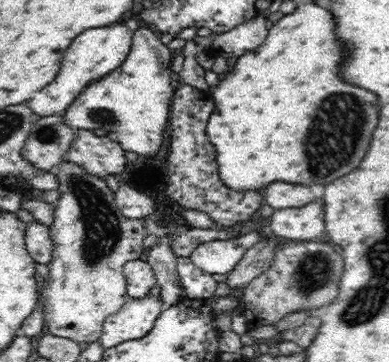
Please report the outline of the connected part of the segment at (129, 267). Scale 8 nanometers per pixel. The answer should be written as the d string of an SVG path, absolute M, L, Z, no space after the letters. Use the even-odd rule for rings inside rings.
M144 257L130 260L124 264L124 277L129 298L140 299L149 294L149 290L156 286L156 276L151 265Z

